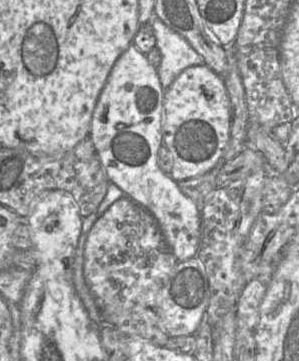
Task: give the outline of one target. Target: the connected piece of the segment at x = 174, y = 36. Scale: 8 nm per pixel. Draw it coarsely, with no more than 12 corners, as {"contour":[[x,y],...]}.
{"contour":[[153,16],[161,53],[157,72],[164,90],[204,59],[177,32]]}

